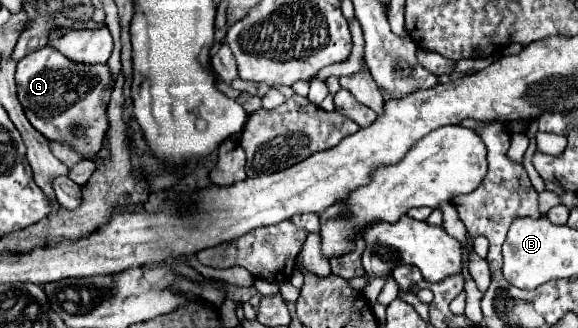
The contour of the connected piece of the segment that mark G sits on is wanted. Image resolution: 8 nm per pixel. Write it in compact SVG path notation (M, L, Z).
M46 45L26 55L16 67L18 99L28 121L46 137L72 145L88 159L96 159L102 137L108 131L106 107L110 101L110 73L106 65L80 65Z

